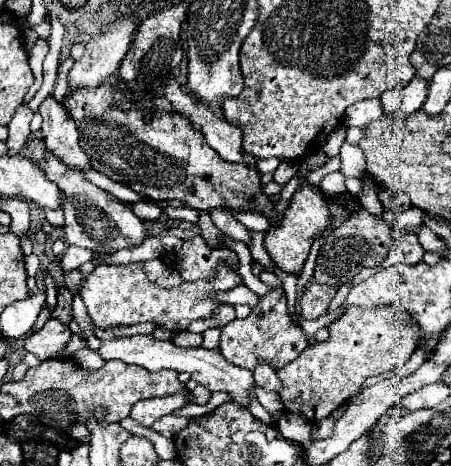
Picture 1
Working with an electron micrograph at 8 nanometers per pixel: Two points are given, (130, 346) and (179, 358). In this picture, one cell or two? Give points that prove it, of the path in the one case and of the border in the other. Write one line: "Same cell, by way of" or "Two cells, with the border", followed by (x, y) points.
Same cell, by way of (161, 354)

